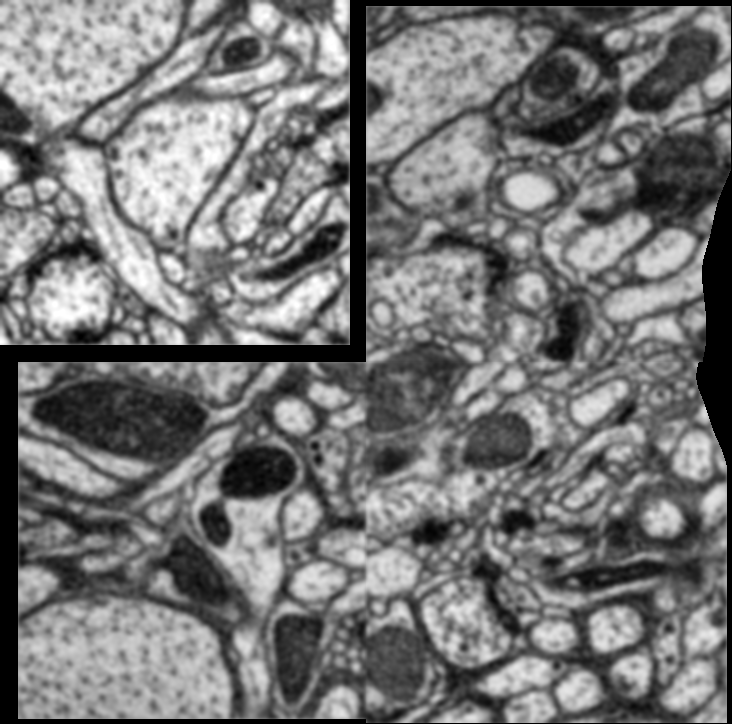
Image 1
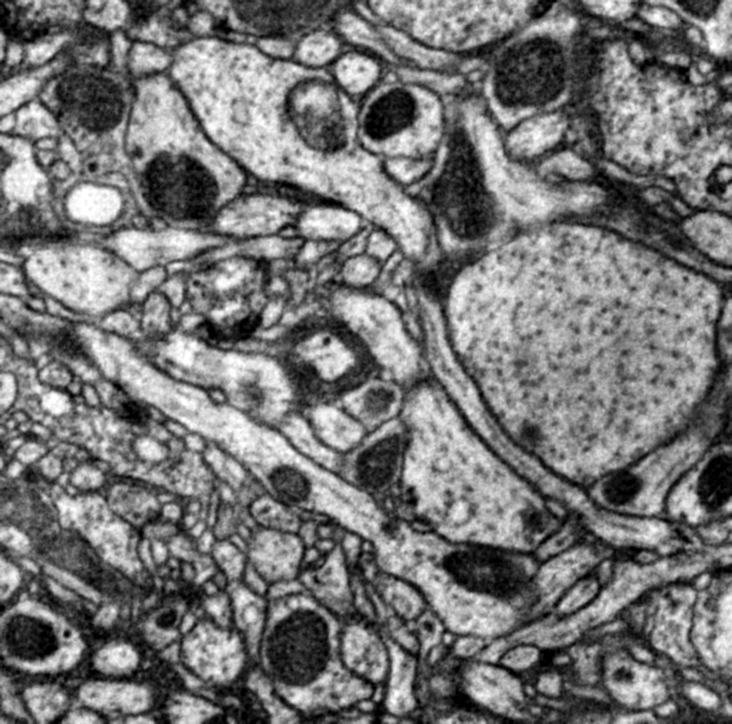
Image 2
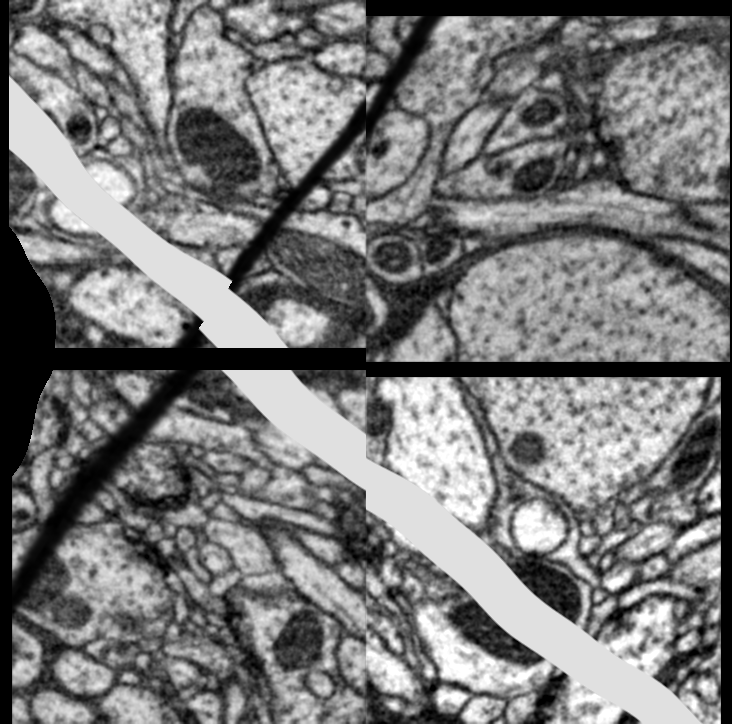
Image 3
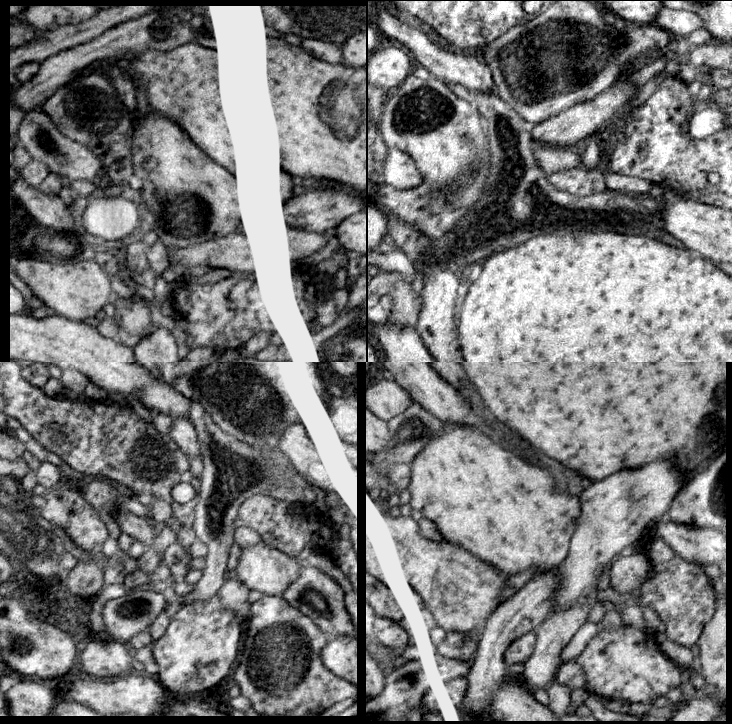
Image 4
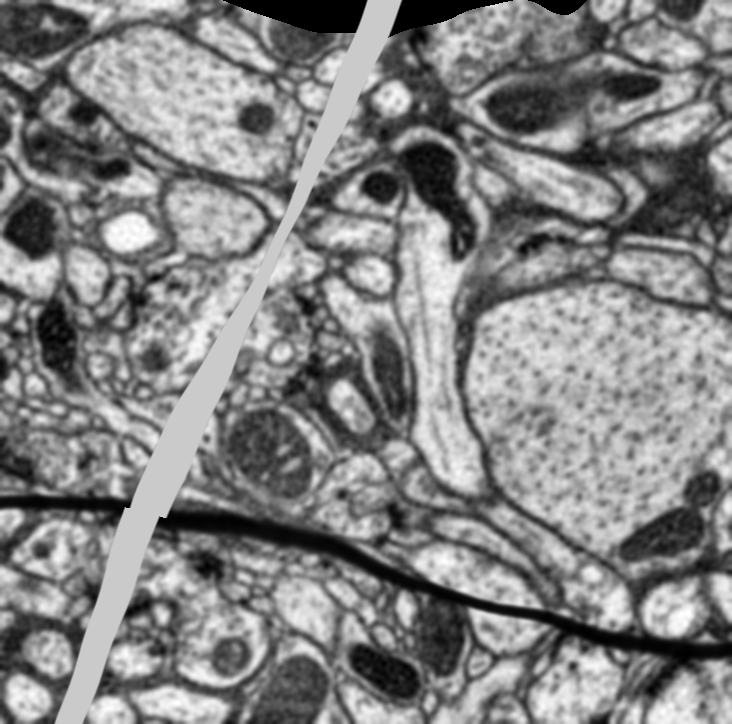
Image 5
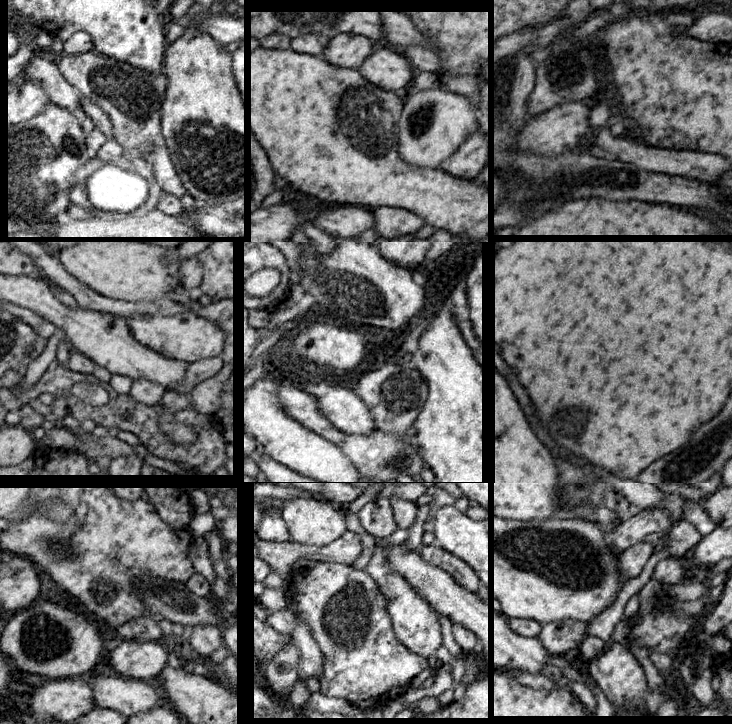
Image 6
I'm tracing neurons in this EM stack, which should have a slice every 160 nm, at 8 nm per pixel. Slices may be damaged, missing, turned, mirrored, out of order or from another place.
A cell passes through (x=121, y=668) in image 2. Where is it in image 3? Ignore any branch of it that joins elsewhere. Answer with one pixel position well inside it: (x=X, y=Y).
(x=84, y=677)

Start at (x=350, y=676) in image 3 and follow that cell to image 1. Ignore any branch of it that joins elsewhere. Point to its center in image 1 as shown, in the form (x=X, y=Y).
(x=292, y=313)

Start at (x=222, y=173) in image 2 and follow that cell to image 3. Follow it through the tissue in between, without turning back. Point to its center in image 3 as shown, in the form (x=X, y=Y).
(x=217, y=142)

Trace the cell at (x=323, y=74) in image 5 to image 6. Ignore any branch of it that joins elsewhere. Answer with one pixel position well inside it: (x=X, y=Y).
(x=351, y=51)

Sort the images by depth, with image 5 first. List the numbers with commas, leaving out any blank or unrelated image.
5, 1, 4, 2, 6, 3

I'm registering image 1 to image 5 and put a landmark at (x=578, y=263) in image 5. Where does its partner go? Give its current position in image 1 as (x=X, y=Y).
(x=115, y=576)

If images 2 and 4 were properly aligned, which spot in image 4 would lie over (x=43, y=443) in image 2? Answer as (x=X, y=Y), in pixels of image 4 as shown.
(x=21, y=439)

